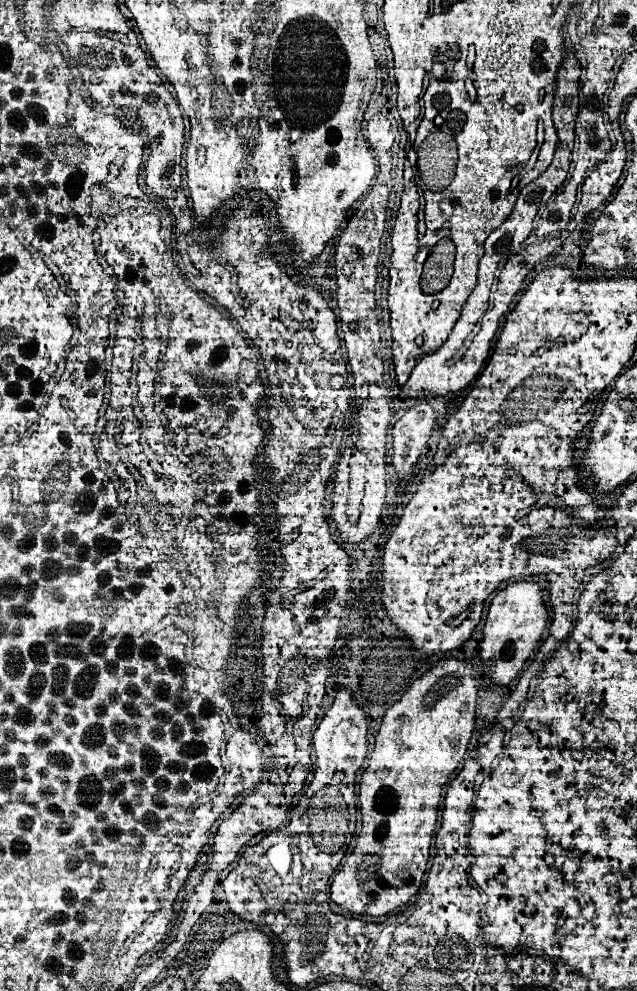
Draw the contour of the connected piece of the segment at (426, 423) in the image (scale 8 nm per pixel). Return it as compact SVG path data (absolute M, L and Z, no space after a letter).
M416 400L414 408L410 408L394 426L392 426L392 456L394 456L394 468L398 472L398 476L408 482L412 478L412 470L416 466L418 456L422 454L430 432L434 428L434 420L436 420L436 412L432 410L432 406L426 400Z

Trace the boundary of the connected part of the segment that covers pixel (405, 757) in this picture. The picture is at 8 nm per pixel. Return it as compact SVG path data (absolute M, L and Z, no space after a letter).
M448 658L436 662L432 670L414 680L410 690L392 708L386 710L368 766L360 778L358 798L362 832L352 854L346 858L330 886L330 900L346 912L384 916L390 914L396 906L406 904L418 892L428 864L428 850L436 828L442 788L452 772L460 766L474 730L476 690L478 682L472 676L472 666L456 658Z

